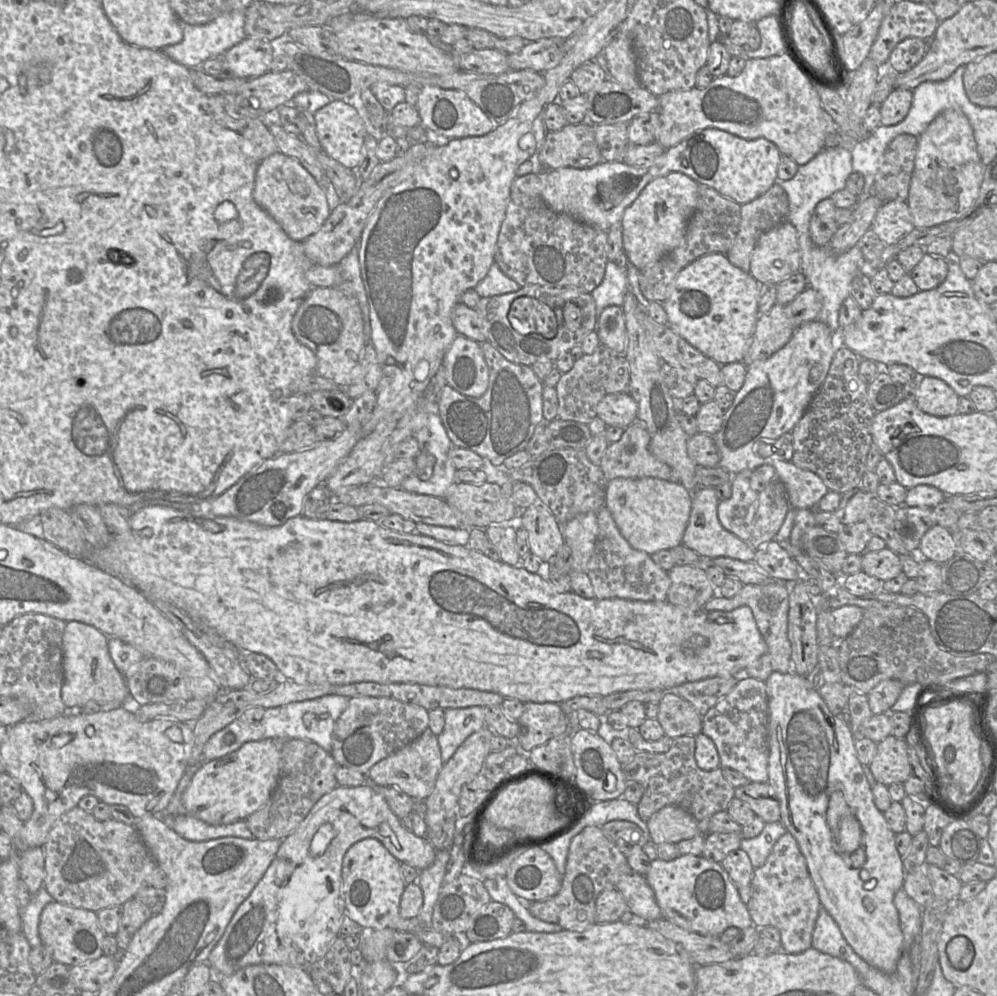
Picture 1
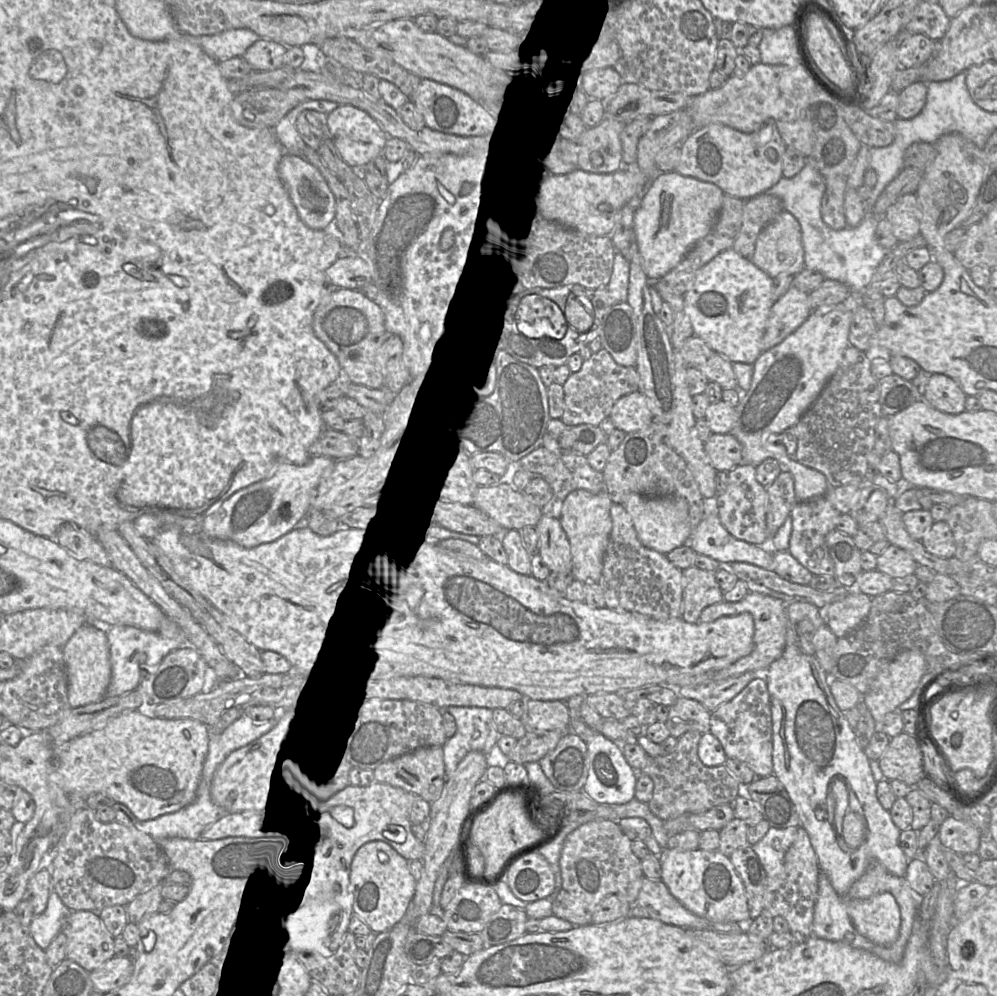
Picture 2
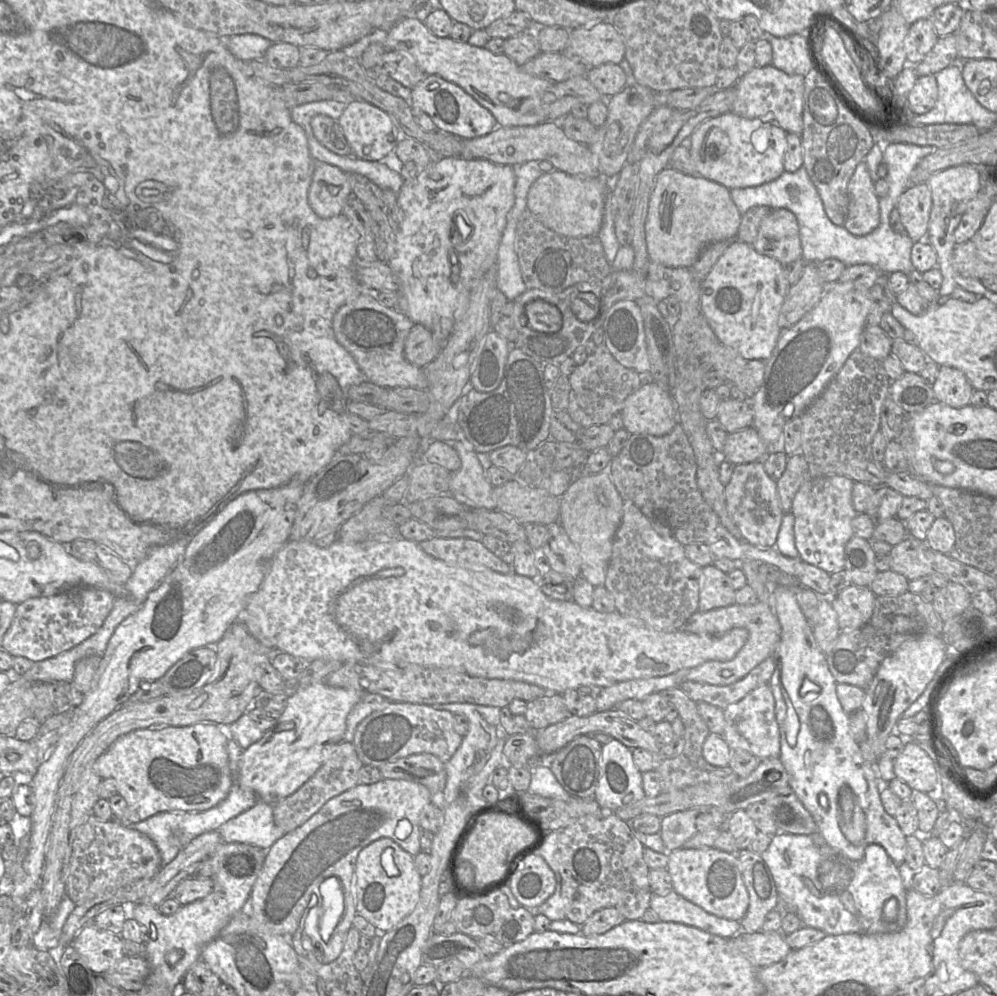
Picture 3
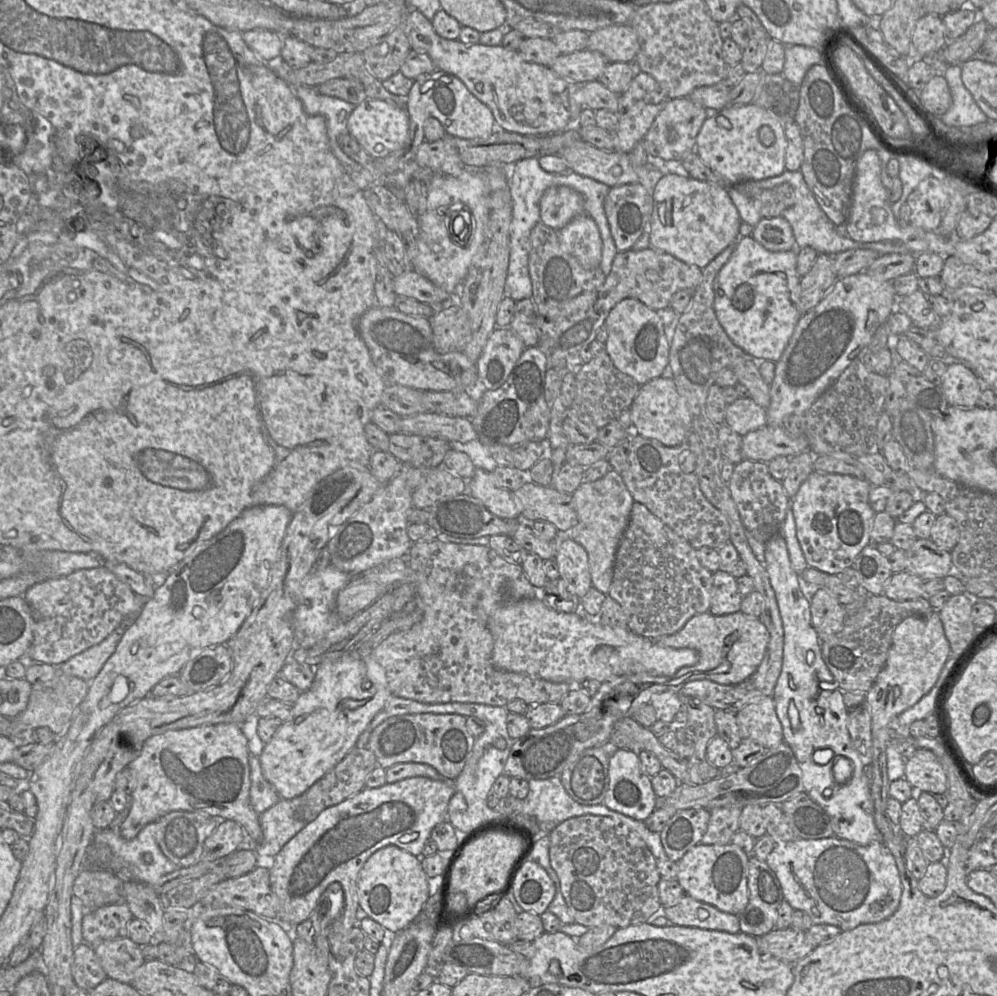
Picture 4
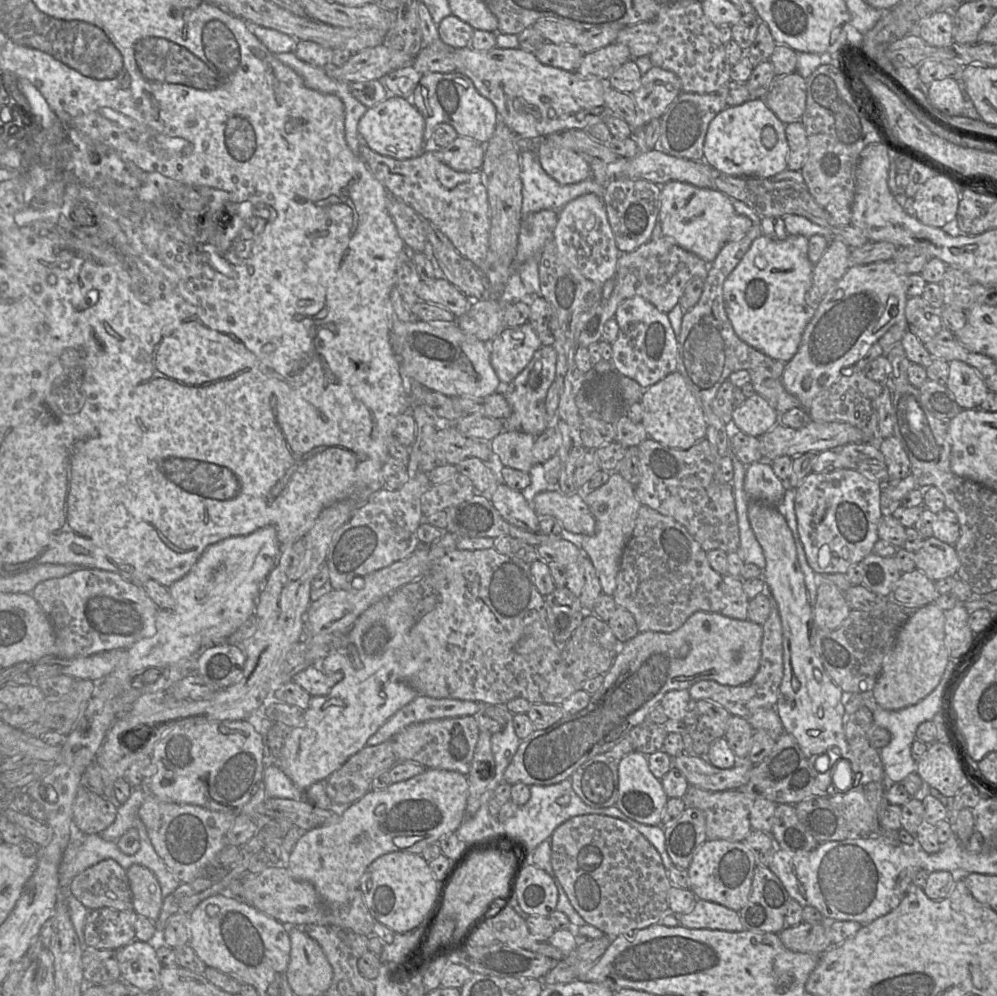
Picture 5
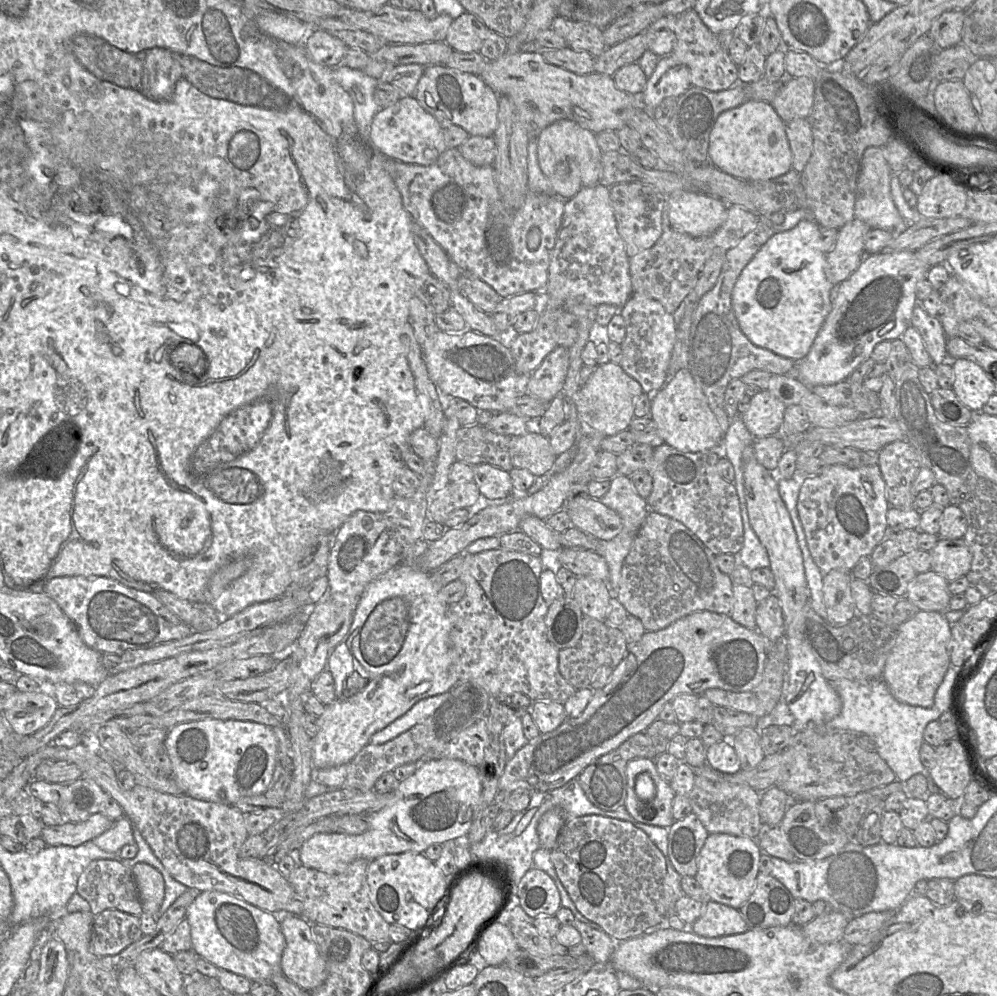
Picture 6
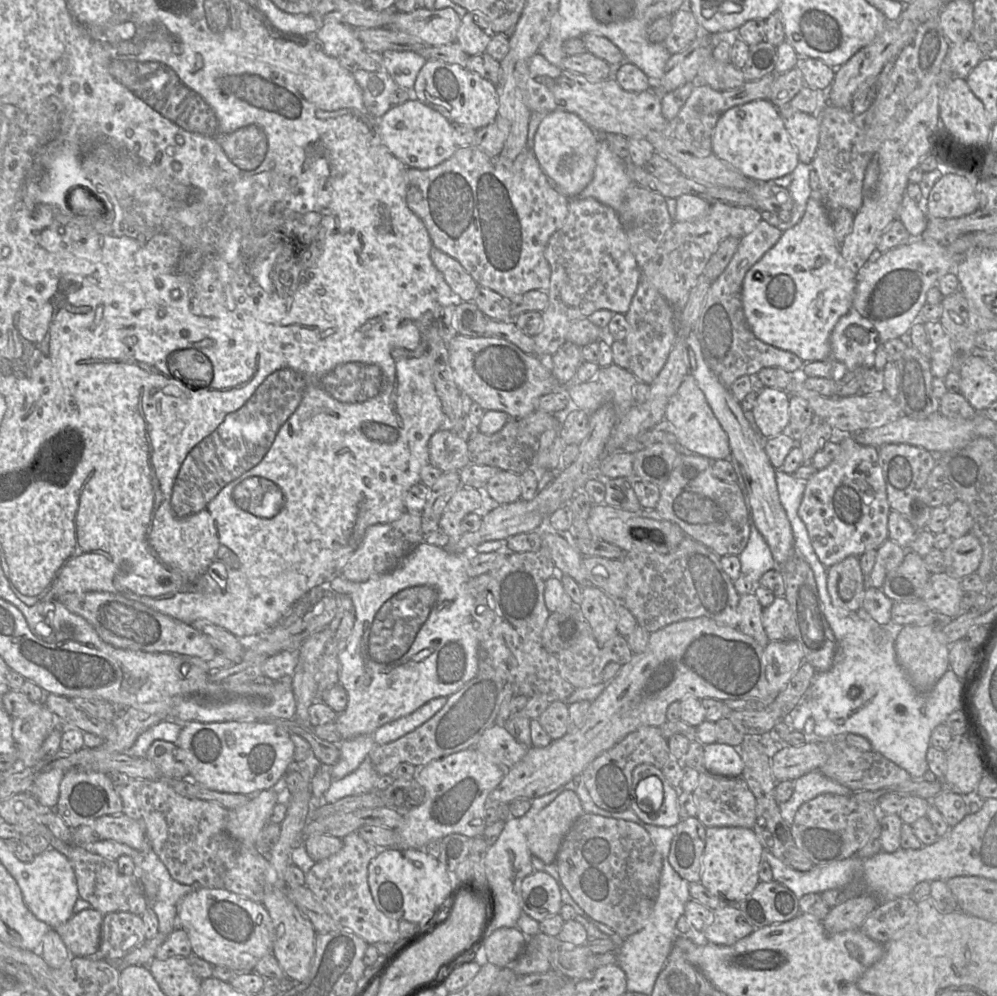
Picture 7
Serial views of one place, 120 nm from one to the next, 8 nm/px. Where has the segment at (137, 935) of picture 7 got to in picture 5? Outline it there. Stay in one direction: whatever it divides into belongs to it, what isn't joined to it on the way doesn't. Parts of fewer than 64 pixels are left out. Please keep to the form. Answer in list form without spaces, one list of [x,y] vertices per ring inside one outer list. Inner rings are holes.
[[[99,908],[89,911],[84,926],[84,938],[87,947],[97,950],[118,950],[135,940],[135,924],[138,915],[134,911],[119,911],[111,908]]]

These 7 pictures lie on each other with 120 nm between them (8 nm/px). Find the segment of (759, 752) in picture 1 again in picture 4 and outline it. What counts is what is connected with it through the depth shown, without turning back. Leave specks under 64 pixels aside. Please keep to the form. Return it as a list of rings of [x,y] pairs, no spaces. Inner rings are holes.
[[[772,696],[753,699],[736,713],[736,719],[743,740],[754,740],[766,748],[784,741]]]

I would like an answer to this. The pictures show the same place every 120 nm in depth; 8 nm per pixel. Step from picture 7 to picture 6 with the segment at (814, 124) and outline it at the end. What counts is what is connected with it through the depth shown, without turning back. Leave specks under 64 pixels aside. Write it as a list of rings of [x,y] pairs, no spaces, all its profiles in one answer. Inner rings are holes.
[[[808,119],[785,123],[786,135],[793,153],[792,169],[801,173],[813,153],[813,134]]]

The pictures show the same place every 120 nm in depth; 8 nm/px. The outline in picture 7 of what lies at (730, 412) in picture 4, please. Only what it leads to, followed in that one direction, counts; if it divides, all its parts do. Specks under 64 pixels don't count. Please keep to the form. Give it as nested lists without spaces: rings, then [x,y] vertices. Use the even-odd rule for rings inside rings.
[[[766,387],[757,396],[752,409],[762,435],[768,439],[783,433],[790,421],[790,395],[778,388]]]

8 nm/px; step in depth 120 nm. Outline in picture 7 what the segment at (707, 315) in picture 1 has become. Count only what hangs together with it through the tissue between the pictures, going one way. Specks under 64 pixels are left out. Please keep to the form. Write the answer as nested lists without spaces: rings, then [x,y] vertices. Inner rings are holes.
[[[812,194],[801,220],[783,231],[778,242],[746,273],[742,286],[745,317],[754,335],[762,342],[798,356],[804,364],[831,358],[830,337],[838,320],[852,304],[855,275],[840,253],[830,214],[818,194]]]

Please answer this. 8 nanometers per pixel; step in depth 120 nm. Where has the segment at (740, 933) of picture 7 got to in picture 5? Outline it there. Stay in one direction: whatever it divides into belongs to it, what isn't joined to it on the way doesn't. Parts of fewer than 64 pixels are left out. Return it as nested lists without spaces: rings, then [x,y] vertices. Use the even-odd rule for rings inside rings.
[[[698,899],[689,913],[677,916],[680,925],[686,928],[730,932],[745,930],[738,911],[712,901]]]

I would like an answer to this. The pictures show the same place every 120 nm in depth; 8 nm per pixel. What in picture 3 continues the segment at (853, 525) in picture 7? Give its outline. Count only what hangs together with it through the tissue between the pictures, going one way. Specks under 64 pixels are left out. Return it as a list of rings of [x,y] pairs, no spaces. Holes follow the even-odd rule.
[[[843,475],[808,478],[794,496],[794,539],[800,559],[829,574],[844,569],[846,543],[854,536],[852,520],[858,514],[852,504],[854,481]]]

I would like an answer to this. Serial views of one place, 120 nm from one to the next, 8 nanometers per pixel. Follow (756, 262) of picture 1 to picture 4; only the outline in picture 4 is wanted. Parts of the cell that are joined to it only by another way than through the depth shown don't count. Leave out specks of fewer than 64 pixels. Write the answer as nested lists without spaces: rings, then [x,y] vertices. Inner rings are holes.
[[[782,216],[762,218],[754,227],[753,238],[773,252],[796,249],[796,240],[790,223]]]

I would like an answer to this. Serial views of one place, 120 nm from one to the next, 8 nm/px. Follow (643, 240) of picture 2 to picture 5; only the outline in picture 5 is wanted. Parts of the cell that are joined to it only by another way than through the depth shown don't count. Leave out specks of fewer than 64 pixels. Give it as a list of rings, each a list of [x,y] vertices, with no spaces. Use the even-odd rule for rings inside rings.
[[[669,181],[661,186],[659,220],[665,237],[690,251],[707,263],[712,263],[728,241],[729,228],[736,211],[729,196],[716,188],[700,188],[689,183]]]

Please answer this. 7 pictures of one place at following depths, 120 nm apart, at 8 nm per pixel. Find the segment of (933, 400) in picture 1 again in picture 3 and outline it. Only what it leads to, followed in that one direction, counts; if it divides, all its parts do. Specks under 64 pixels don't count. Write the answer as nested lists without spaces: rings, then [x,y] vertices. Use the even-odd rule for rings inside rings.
[[[940,366],[932,389],[937,402],[952,408],[970,405],[970,399],[974,392],[964,373],[949,366]]]

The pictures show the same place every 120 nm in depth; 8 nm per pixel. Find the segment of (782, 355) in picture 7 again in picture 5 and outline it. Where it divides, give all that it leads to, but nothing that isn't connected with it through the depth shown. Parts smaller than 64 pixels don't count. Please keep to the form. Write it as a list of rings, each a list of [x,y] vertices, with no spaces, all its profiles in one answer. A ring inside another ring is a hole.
[[[753,224],[741,239],[725,243],[715,260],[709,263],[702,295],[693,308],[684,312],[681,332],[677,336],[677,371],[684,377],[703,409],[707,425],[705,439],[720,458],[730,455],[730,445],[726,424],[712,410],[712,401],[719,387],[735,371],[769,368],[775,361],[737,336],[728,317],[723,295],[725,280],[747,253],[753,241],[761,235],[761,226]]]

